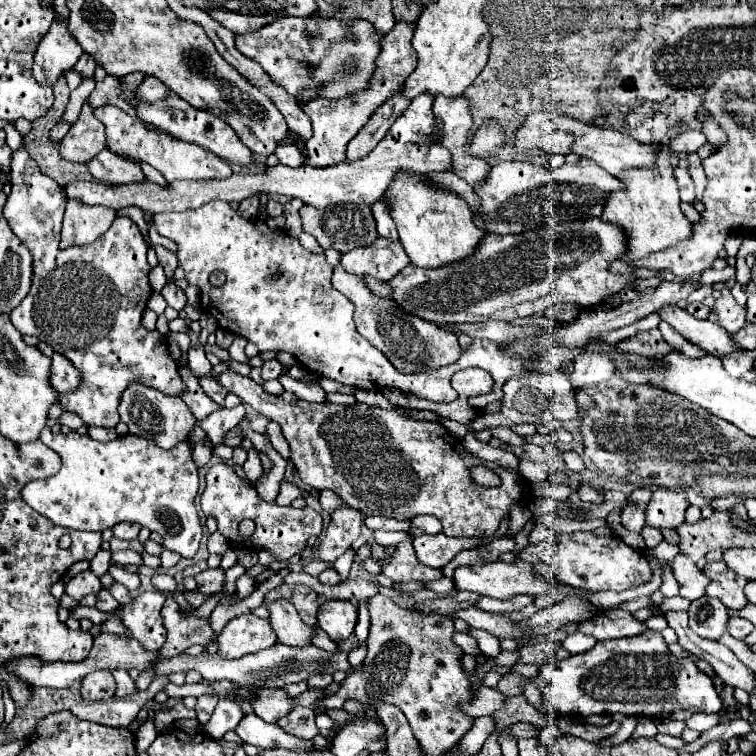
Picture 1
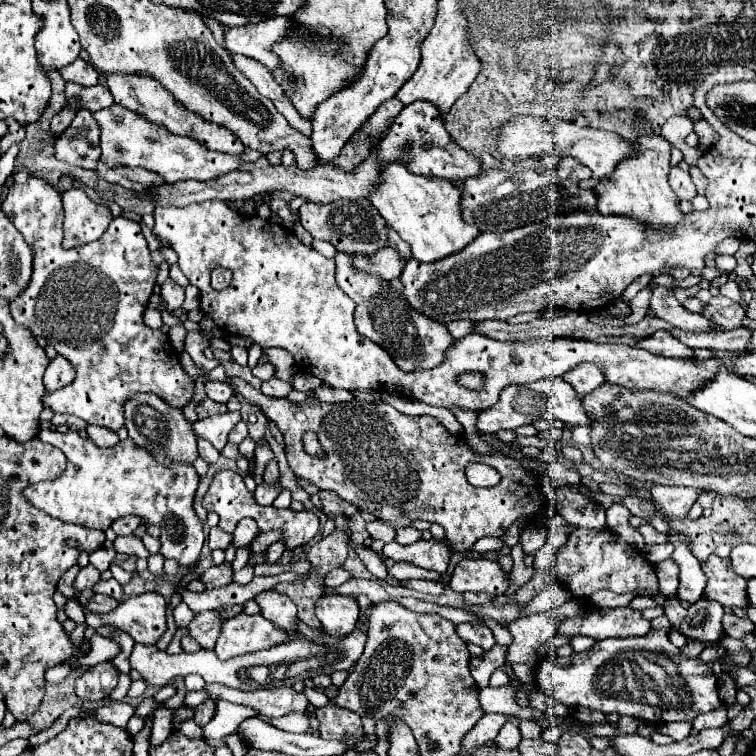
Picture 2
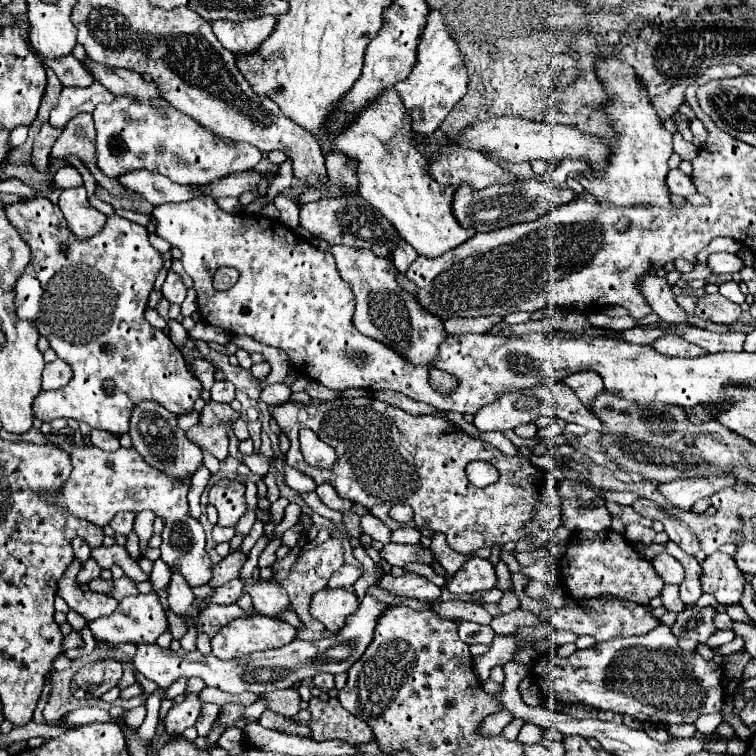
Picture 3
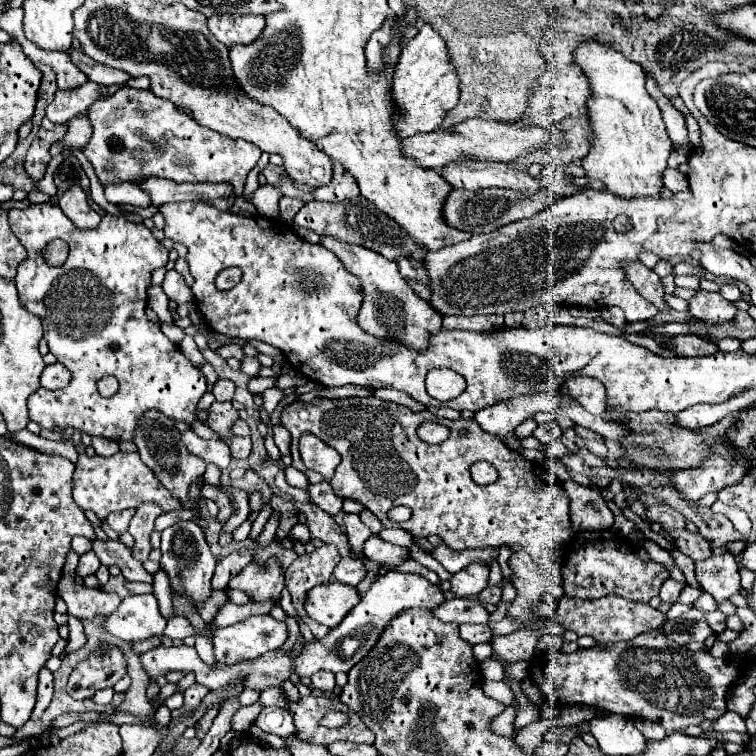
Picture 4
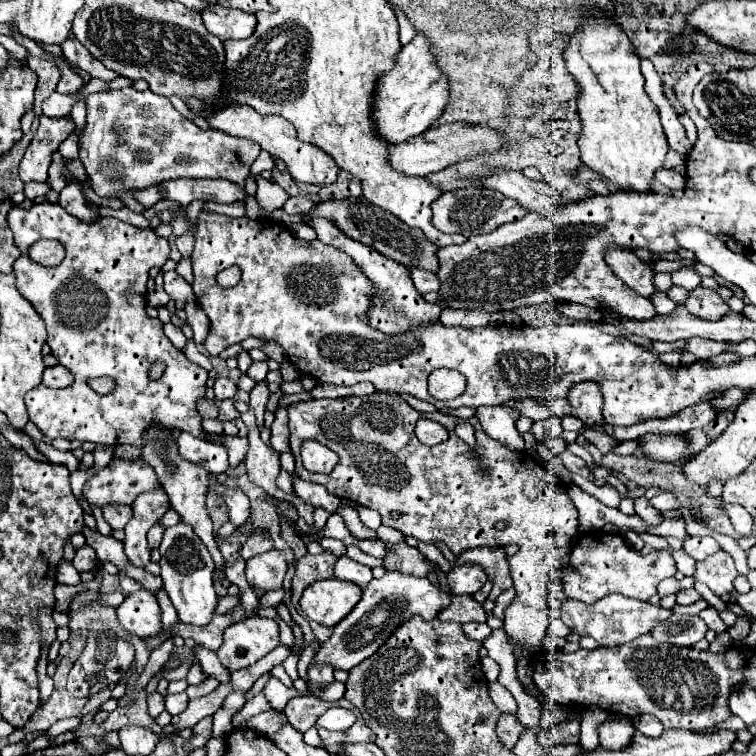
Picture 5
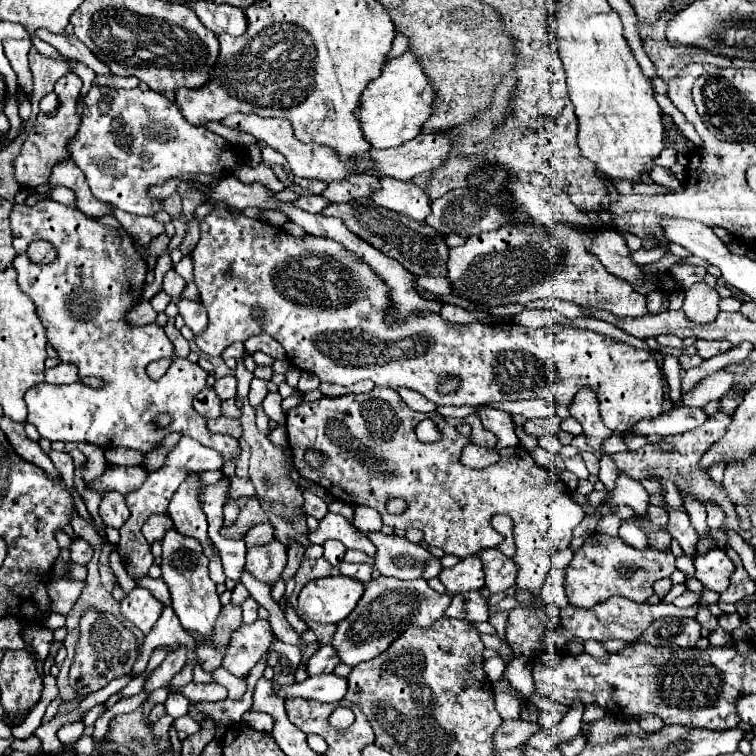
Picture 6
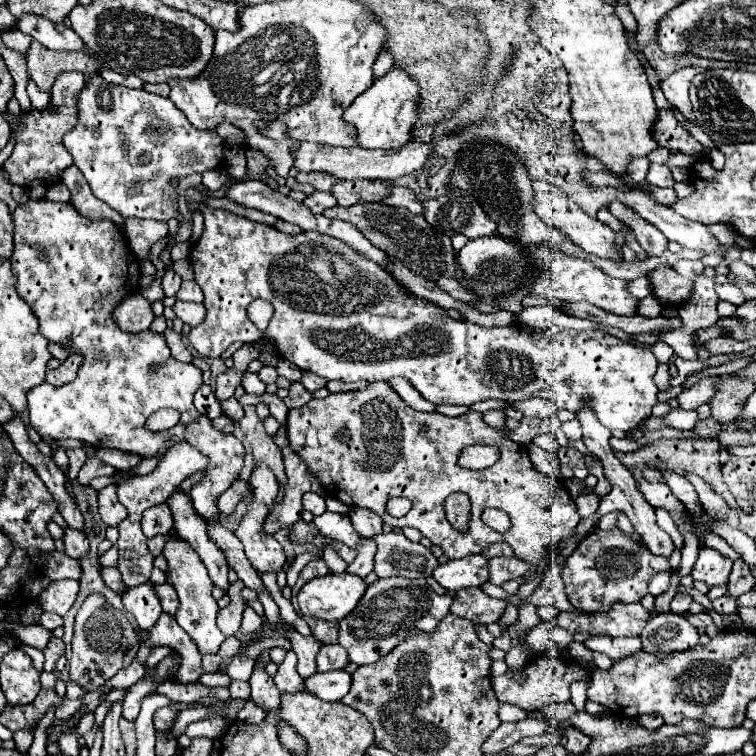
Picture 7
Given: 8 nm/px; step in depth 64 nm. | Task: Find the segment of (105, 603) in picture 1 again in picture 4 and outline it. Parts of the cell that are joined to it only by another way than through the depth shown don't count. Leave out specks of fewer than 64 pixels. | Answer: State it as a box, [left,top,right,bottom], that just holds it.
[58,550,120,618]

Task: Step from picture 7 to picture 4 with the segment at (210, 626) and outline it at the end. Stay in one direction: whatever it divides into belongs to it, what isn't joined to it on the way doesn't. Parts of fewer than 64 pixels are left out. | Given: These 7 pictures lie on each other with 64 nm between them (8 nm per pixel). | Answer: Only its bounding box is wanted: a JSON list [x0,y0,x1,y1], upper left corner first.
[160,522,216,604]

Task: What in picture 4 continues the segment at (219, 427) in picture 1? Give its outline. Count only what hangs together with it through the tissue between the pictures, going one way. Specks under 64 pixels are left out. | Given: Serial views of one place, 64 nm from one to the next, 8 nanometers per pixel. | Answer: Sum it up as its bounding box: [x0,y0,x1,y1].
[182,430,232,468]

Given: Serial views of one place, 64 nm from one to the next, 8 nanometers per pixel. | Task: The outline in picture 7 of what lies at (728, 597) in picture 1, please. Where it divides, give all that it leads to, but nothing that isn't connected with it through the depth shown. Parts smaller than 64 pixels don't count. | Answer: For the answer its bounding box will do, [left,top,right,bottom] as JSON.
[692,548,732,588]

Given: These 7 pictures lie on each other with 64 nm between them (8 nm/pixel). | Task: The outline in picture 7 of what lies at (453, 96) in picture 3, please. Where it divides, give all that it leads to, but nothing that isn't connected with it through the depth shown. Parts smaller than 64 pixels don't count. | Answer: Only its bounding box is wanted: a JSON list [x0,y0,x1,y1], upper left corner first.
[344,64,420,148]

